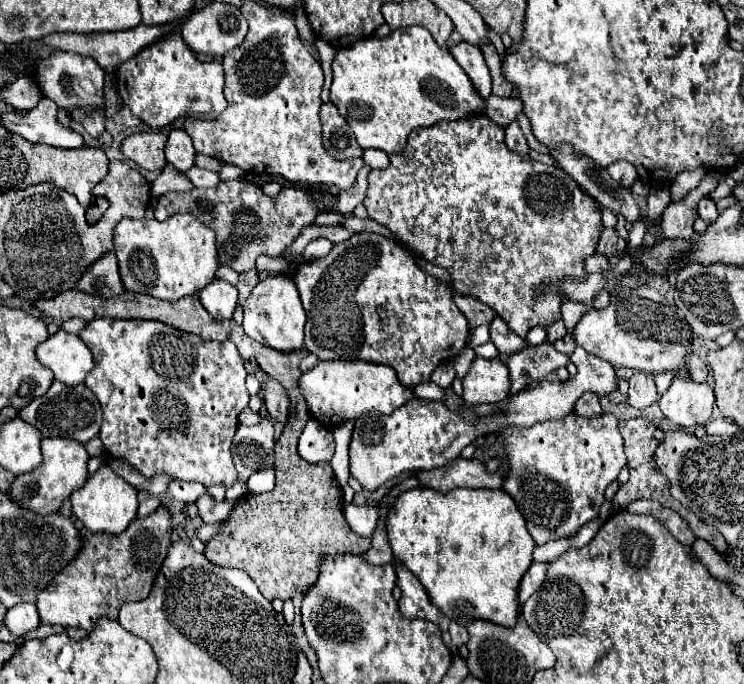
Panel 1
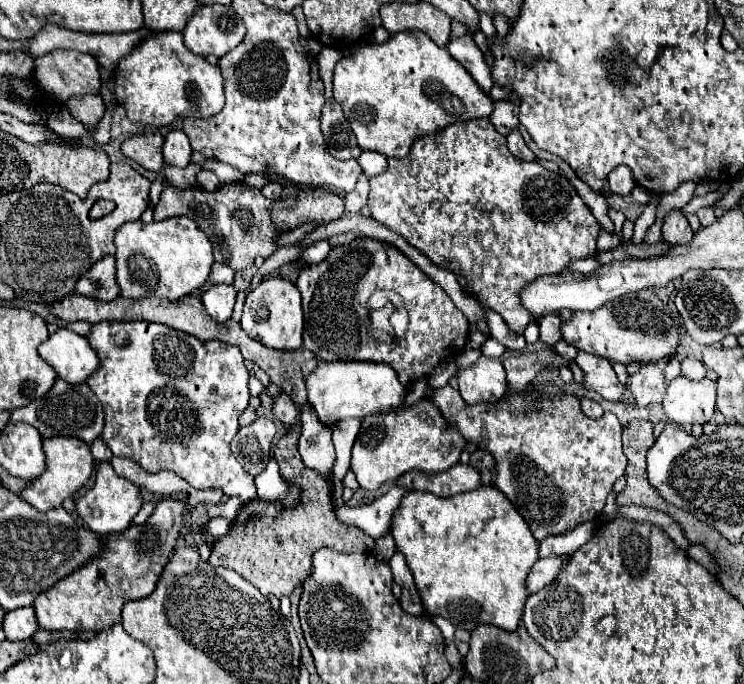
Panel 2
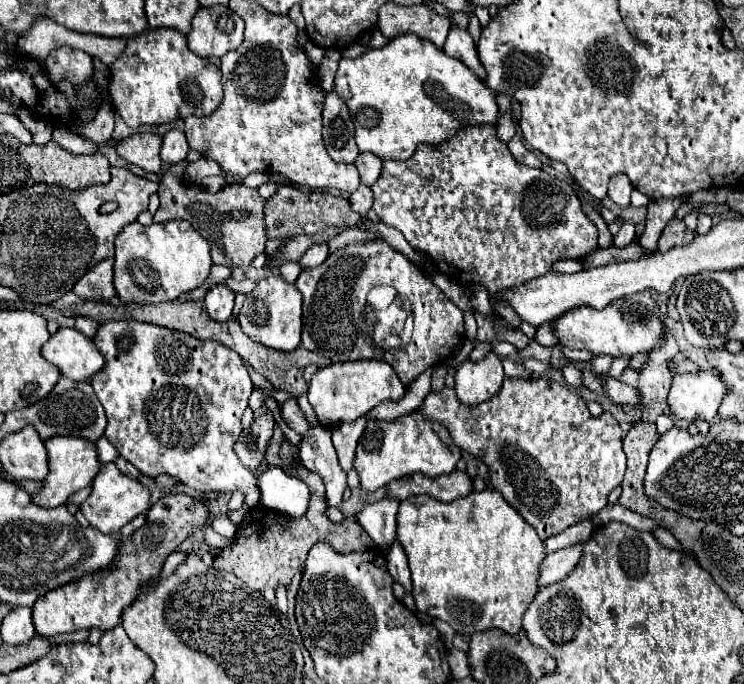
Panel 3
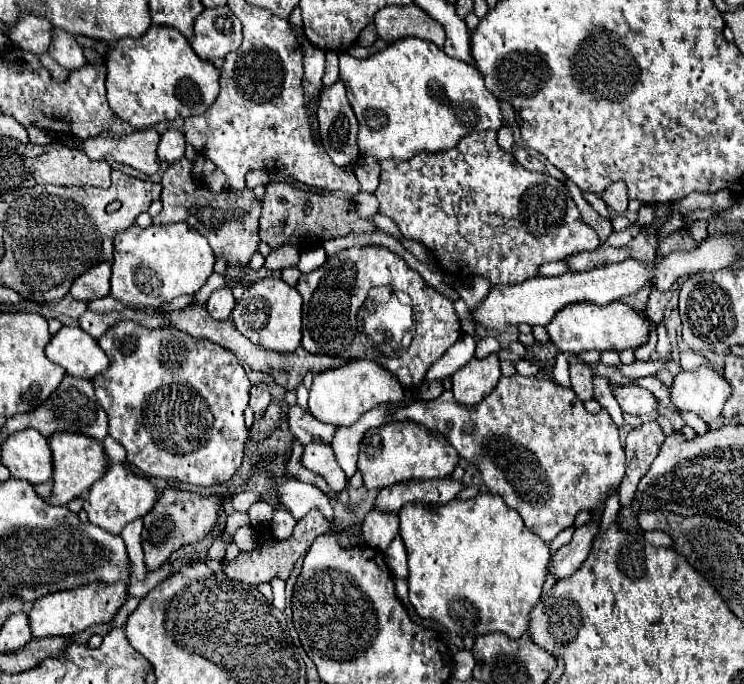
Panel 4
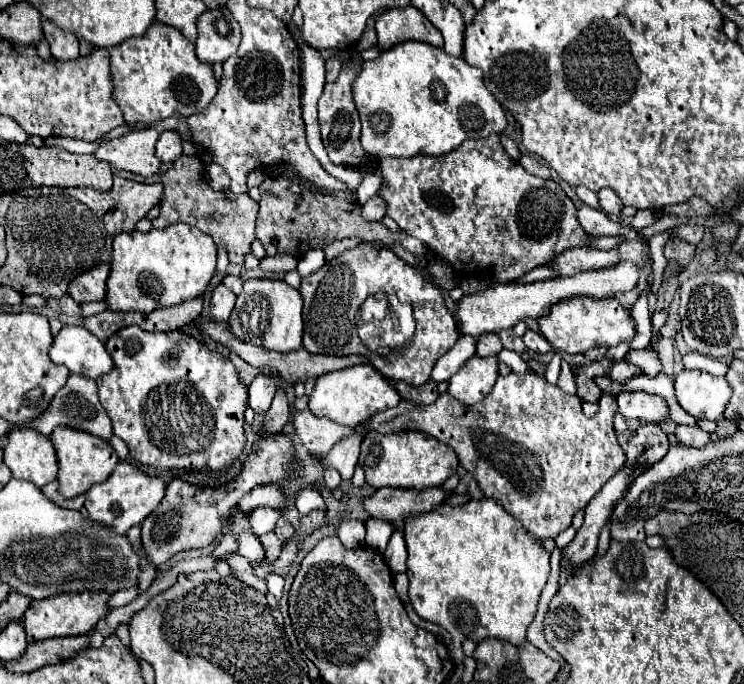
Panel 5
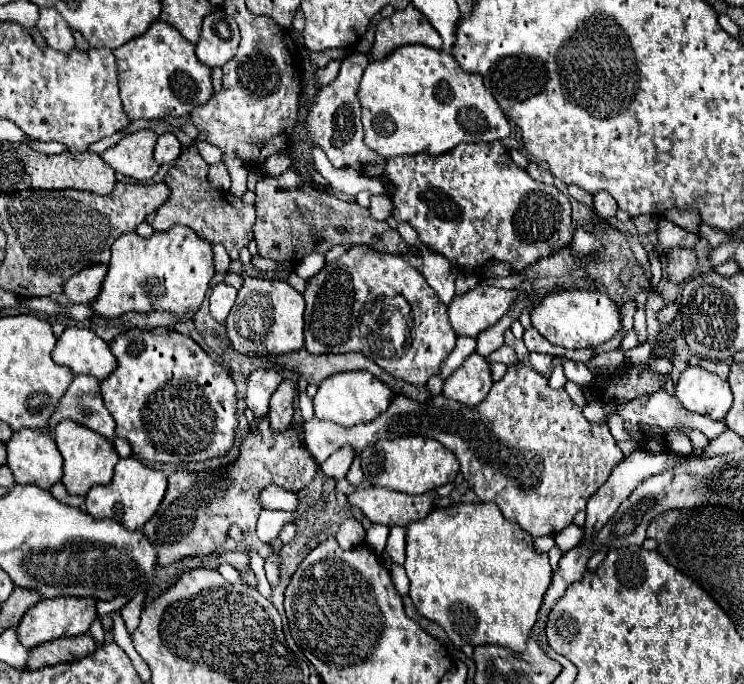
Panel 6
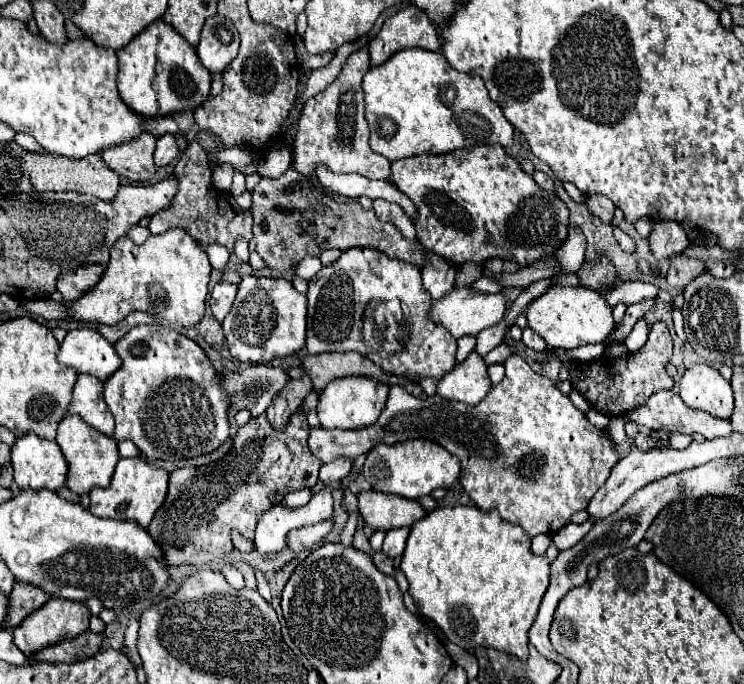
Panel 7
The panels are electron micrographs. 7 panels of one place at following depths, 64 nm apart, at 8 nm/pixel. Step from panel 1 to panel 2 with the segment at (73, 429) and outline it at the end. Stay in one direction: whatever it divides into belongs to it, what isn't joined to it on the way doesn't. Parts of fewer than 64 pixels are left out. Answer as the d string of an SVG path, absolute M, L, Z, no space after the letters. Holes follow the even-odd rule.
M56 378L54 386L40 400L32 400L28 406L12 410L10 422L26 422L38 428L42 438L50 436L74 436L90 444L100 436L104 428L104 412L96 394L88 388L88 384L66 384L62 378Z

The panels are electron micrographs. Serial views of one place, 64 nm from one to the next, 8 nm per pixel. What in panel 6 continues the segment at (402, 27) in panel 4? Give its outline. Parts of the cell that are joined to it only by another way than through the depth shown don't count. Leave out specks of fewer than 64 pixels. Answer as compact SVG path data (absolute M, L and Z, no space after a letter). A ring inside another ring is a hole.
M412 4L378 22L376 40L370 54L374 60L382 60L402 44L424 44L430 48L442 48L442 38L438 36L434 26Z

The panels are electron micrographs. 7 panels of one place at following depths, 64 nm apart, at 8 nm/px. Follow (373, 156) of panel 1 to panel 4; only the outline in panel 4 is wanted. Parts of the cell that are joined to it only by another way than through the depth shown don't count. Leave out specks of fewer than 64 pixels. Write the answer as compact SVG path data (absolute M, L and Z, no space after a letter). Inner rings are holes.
M362 156L358 164L354 164L354 174L360 182L360 190L372 194L378 188L378 178L380 178L380 164L378 160L370 156Z

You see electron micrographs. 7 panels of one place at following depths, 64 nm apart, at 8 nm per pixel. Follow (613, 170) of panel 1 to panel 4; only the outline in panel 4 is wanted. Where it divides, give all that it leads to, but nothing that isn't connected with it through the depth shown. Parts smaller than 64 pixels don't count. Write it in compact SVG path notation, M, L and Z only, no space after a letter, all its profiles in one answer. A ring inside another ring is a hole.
M614 182L606 188L602 200L606 202L606 206L618 214L622 214L628 208L628 196L626 196L626 184L622 182Z

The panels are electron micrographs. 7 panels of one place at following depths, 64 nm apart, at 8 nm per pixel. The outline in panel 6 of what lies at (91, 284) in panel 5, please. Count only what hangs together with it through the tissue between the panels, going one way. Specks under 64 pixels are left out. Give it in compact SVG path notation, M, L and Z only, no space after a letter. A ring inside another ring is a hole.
M106 264L90 266L90 268L78 272L64 284L64 294L70 298L72 304L86 304L86 302L96 300L102 290L106 272L108 272Z

